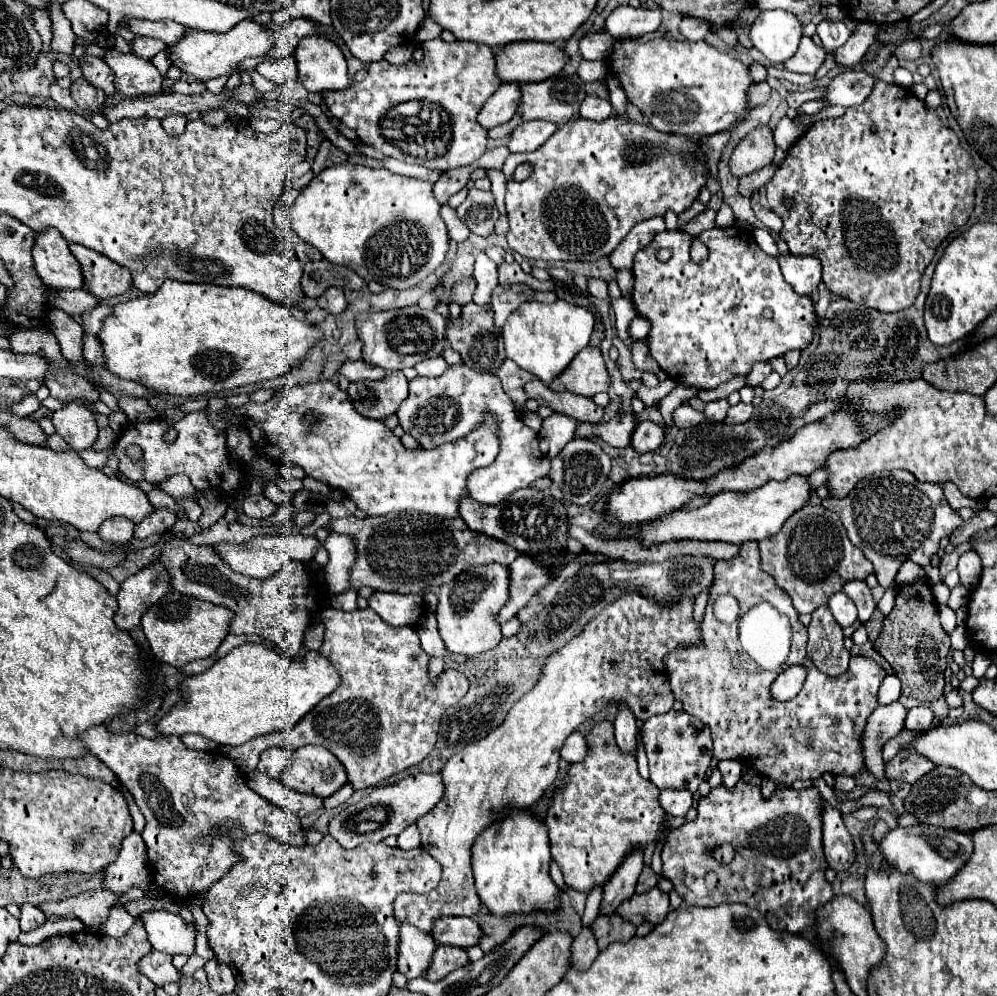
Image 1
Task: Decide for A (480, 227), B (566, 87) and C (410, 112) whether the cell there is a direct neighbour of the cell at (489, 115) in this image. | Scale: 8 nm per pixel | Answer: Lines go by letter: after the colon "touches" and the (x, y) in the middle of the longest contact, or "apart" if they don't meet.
A: apart
B: touches (514, 112)
C: touches (482, 107)

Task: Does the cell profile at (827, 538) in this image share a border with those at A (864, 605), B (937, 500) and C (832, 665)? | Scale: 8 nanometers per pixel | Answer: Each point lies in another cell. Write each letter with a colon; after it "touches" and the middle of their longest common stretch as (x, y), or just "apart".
A: touches (850, 580)
B: touches (848, 536)
C: touches (817, 607)

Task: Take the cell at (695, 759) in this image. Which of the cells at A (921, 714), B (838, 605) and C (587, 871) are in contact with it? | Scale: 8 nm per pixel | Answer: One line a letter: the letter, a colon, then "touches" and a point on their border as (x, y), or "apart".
A: apart
B: apart
C: touches (654, 785)

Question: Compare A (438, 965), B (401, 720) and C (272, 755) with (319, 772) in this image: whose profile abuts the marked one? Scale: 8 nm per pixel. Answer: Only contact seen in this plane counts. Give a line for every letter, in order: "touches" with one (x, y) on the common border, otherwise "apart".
A: apart
B: touches (330, 751)
C: touches (286, 765)

